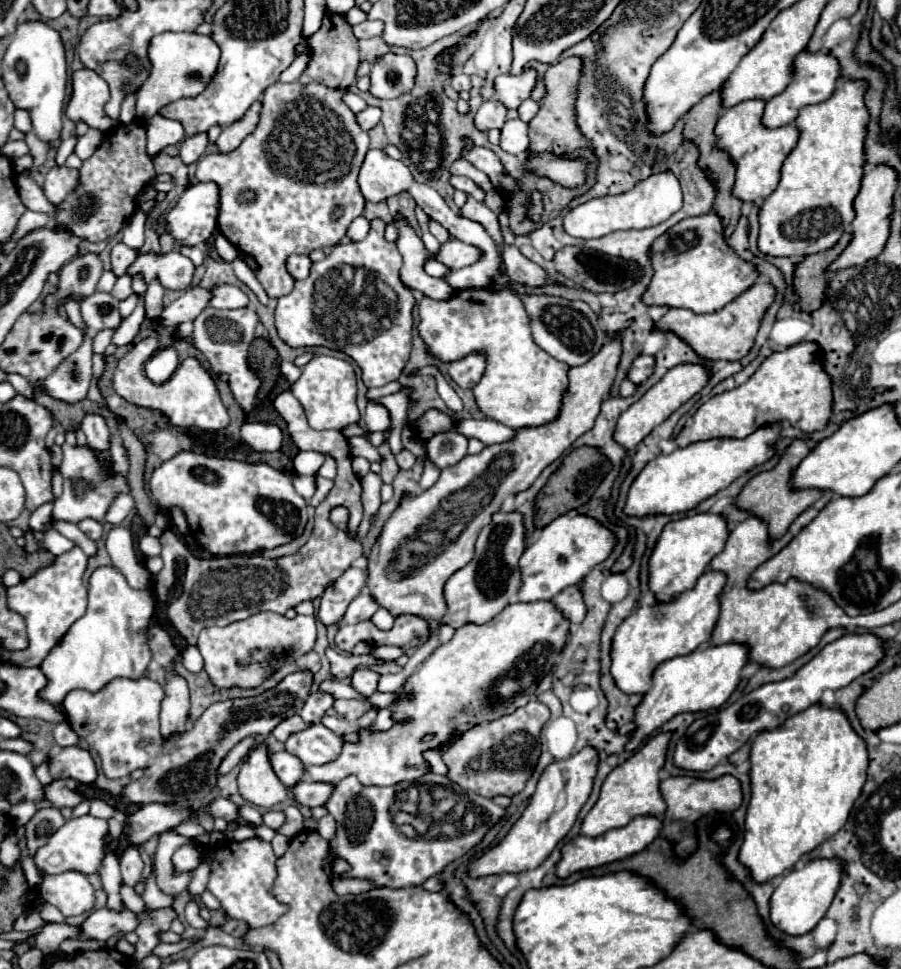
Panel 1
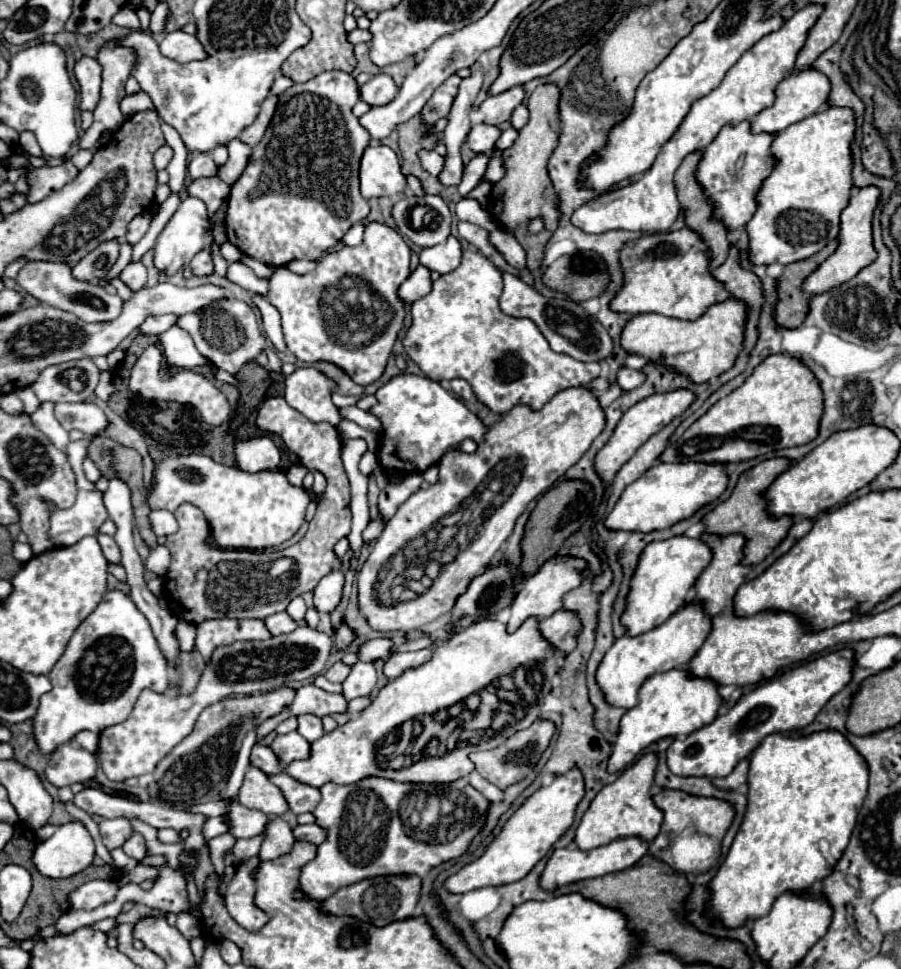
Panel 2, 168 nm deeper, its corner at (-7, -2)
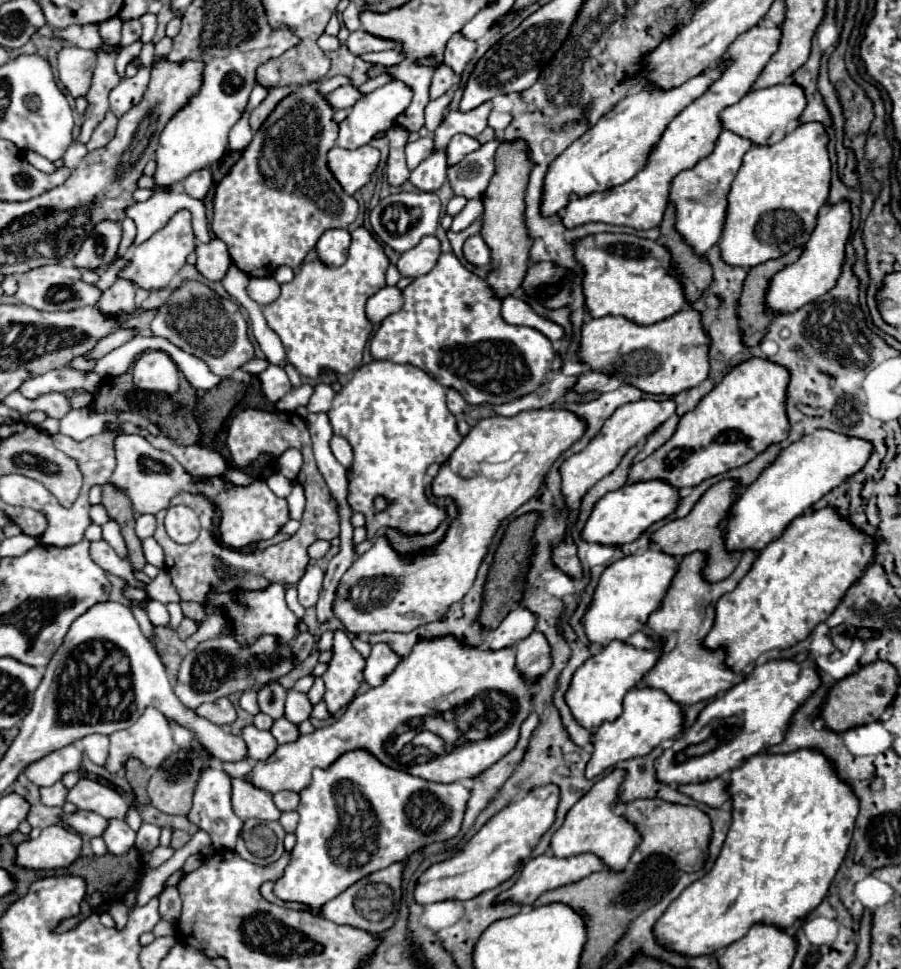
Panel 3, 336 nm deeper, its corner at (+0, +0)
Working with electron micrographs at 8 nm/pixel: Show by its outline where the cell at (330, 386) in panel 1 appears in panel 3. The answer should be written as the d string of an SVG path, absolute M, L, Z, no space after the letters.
M271 364L265 372L259 374L259 378L261 378L261 390L263 390L263 394L273 404L277 400L281 400L289 392L289 388L291 388L291 382L289 382L289 378L287 378L287 374L285 374L285 370L281 366L273 366Z

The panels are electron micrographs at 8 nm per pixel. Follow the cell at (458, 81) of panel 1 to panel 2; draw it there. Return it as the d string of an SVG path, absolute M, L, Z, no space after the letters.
M450 76L434 90L434 94L430 96L430 100L424 104L424 108L420 112L424 124L434 124L448 114L452 102L454 102L454 96L458 94L460 80L462 78L458 78L458 76Z

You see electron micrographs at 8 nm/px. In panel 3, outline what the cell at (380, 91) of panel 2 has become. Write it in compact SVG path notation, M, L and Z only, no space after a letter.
M347 84L331 92L331 102L335 102L335 108L351 108L361 96L363 92L359 92L353 84Z

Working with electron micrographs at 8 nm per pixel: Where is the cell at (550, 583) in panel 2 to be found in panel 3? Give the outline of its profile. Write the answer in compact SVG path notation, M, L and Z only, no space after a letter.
M517 604L517 608L511 610L503 618L499 628L495 628L495 630L483 628L475 646L487 646L491 650L499 650L503 646L513 646L515 642L527 638L527 634L531 634L531 630L535 630L535 622L537 622L537 614L527 610L523 604Z

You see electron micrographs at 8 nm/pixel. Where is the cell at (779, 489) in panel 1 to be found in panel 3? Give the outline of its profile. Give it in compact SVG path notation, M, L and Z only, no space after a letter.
M733 478L717 482L715 486L711 486L699 498L699 502L693 506L693 510L685 518L671 520L663 528L659 528L651 536L653 544L657 544L663 552L667 552L671 556L685 556L685 554L691 554L695 550L707 552L707 568L705 568L703 574L705 574L705 578L709 582L719 582L719 580L731 576L743 552L739 552L739 550L727 550L727 546L725 546L725 524L723 522L727 518L727 512L733 506L733 494L735 494L737 488L739 488L739 482L733 480Z

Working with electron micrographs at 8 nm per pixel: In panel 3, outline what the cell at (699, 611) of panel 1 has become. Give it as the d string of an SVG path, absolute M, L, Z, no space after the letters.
M621 640L611 642L599 654L591 656L575 672L575 678L571 680L571 690L567 692L567 704L571 706L575 720L581 726L593 730L607 720L613 722L615 718L619 718L619 714L623 712L625 692L631 690L633 686L641 684L645 674L659 662L661 656L663 656L663 644L661 642L655 642L655 646L649 650L637 650L631 644L621 642Z

